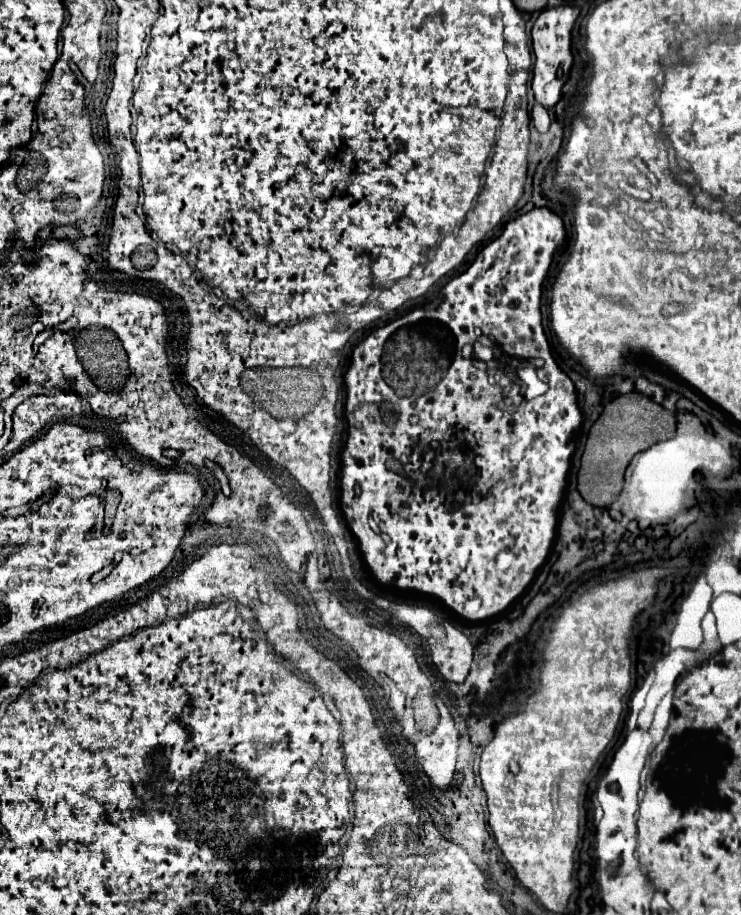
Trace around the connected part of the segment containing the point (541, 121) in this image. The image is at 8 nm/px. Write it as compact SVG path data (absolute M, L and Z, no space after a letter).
M536 104L536 106L532 108L532 122L534 122L534 128L536 128L538 132L546 132L546 130L548 130L548 126L550 126L548 110L546 110L544 106Z

